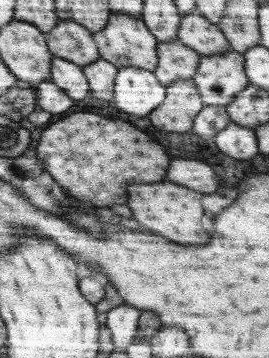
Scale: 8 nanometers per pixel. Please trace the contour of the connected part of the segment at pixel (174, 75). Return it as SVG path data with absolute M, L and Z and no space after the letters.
M179 39L159 42L158 54L159 63L153 72L165 85L172 84L176 80L192 79L202 56Z

